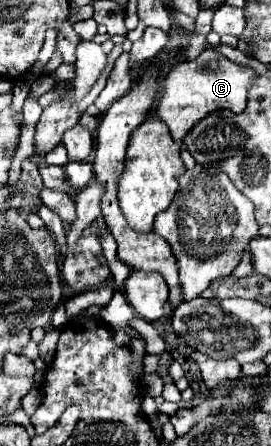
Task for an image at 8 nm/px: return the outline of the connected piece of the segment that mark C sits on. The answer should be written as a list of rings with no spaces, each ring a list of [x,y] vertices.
[[[203,51],[197,59],[177,63],[163,75],[163,95],[155,109],[155,117],[167,123],[175,143],[181,143],[185,133],[211,111],[243,111],[247,105],[247,89],[253,75],[255,71],[251,67],[237,65],[215,51]]]

